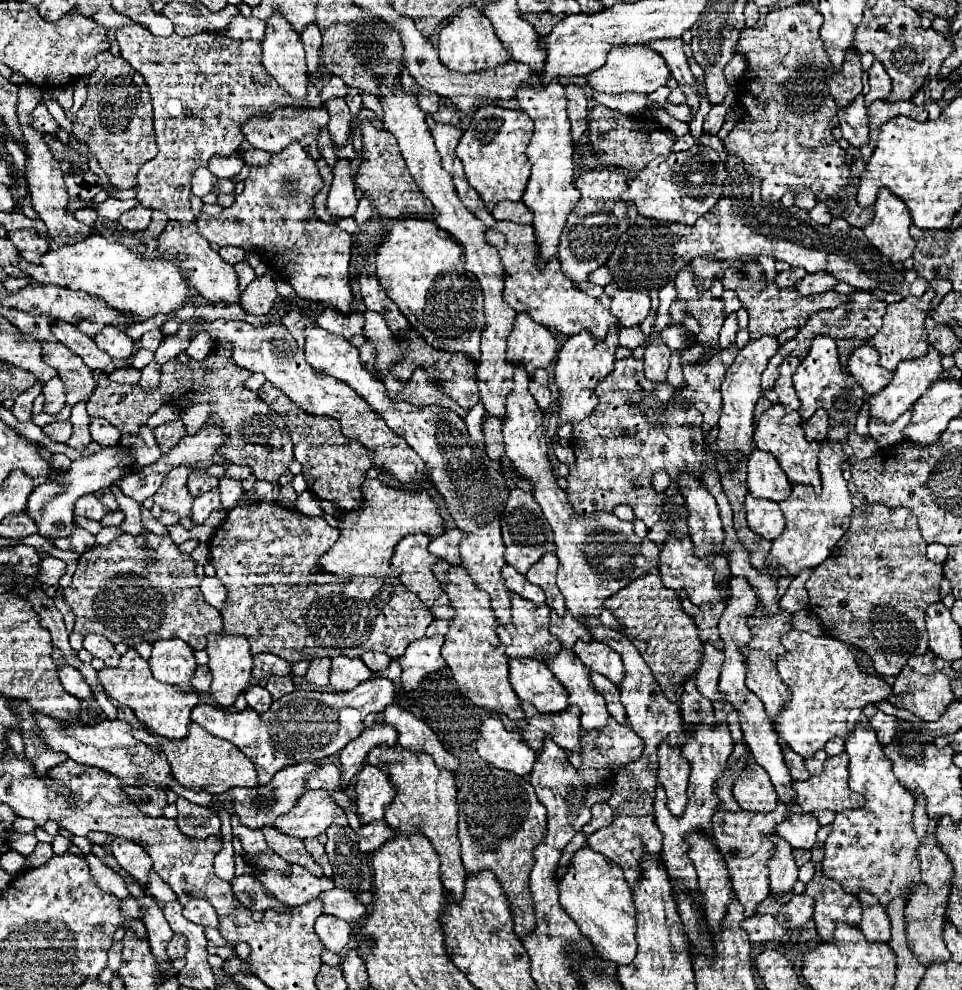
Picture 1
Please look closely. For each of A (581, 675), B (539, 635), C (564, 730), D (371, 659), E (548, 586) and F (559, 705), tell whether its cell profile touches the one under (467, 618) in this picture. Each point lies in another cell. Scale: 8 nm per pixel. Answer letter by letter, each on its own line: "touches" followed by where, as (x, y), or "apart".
A: apart
B: touches (501, 643)
C: touches (507, 717)
D: apart
E: apart
F: touches (510, 682)

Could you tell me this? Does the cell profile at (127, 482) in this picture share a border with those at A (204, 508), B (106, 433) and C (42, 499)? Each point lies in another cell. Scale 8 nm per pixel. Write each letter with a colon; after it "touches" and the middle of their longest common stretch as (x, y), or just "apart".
A: apart
B: apart
C: touches (122, 477)

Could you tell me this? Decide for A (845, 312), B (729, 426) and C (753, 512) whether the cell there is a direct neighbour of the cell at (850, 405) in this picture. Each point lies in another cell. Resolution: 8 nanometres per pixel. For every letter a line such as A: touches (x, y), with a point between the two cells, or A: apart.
A: touches (812, 342)
B: apart
C: apart

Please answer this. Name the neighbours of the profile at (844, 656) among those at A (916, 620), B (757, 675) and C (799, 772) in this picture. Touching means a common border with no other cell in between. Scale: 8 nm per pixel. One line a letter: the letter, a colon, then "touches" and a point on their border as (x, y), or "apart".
A: touches (841, 641)
B: touches (786, 689)
C: touches (793, 751)

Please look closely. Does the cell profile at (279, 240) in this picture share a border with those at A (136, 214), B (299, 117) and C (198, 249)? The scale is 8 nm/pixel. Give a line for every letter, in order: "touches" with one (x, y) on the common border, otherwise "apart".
A: apart
B: touches (300, 143)
C: touches (201, 233)

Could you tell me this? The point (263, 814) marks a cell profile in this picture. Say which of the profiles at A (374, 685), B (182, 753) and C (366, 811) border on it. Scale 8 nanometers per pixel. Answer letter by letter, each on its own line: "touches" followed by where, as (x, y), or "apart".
A: touches (287, 767)
B: touches (238, 786)
C: apart

